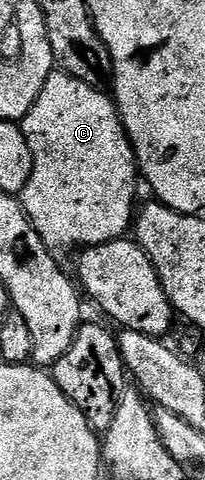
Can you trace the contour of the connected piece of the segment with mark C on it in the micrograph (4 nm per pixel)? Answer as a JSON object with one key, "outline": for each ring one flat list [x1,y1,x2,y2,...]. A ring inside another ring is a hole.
{"outline":[[55,71,48,75,36,103,20,122,28,151,32,151,34,160,32,171,20,190,20,204,40,239,52,251,81,251,91,245,103,245,125,238,132,229,138,181,140,185,138,160,134,158,130,137,122,126,122,118,118,116,118,106,104,94,102,89,93,89,72,75]]}

